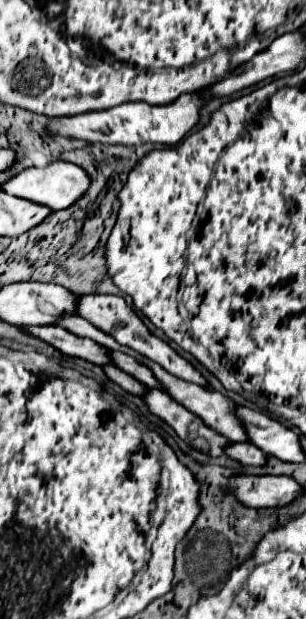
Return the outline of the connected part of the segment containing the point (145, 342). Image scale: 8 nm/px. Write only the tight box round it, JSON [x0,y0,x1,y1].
[79,295,209,387]

